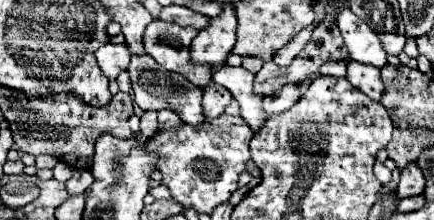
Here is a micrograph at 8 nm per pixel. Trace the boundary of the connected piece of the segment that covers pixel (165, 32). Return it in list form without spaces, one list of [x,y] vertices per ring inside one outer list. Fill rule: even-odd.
[[[155,20],[145,28],[143,34],[143,46],[147,50],[147,54],[161,64],[165,70],[169,72],[177,72],[187,76],[189,82],[197,84],[197,86],[207,86],[211,82],[213,70],[207,66],[199,66],[193,64],[191,54],[189,54],[189,46],[191,40],[199,34],[199,30],[189,28],[189,26],[177,26],[171,22],[161,22]]]

